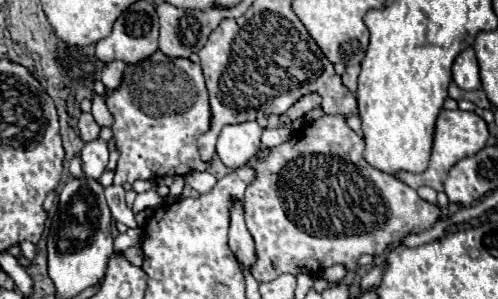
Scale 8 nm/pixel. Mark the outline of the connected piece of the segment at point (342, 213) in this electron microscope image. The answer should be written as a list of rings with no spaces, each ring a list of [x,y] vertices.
[[[322,116],[296,130],[288,142],[270,148],[268,156],[254,156],[246,162],[256,172],[242,202],[246,226],[256,248],[256,262],[250,266],[250,272],[258,282],[270,282],[284,272],[296,276],[296,268],[318,274],[318,270],[334,264],[346,264],[346,268],[354,270],[362,254],[384,254],[388,248],[398,246],[404,236],[424,232],[436,224],[440,216],[438,206],[422,200],[414,188],[392,174],[364,162],[362,148],[364,140],[348,128],[342,116]]]

